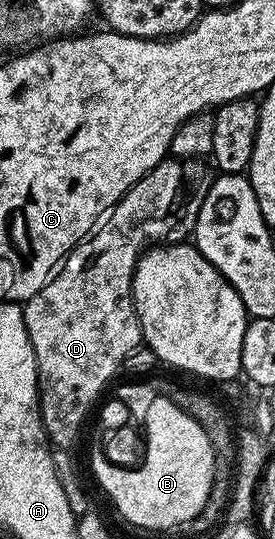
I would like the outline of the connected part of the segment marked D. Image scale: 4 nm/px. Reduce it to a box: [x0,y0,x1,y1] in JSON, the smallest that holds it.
[22,157,213,449]

